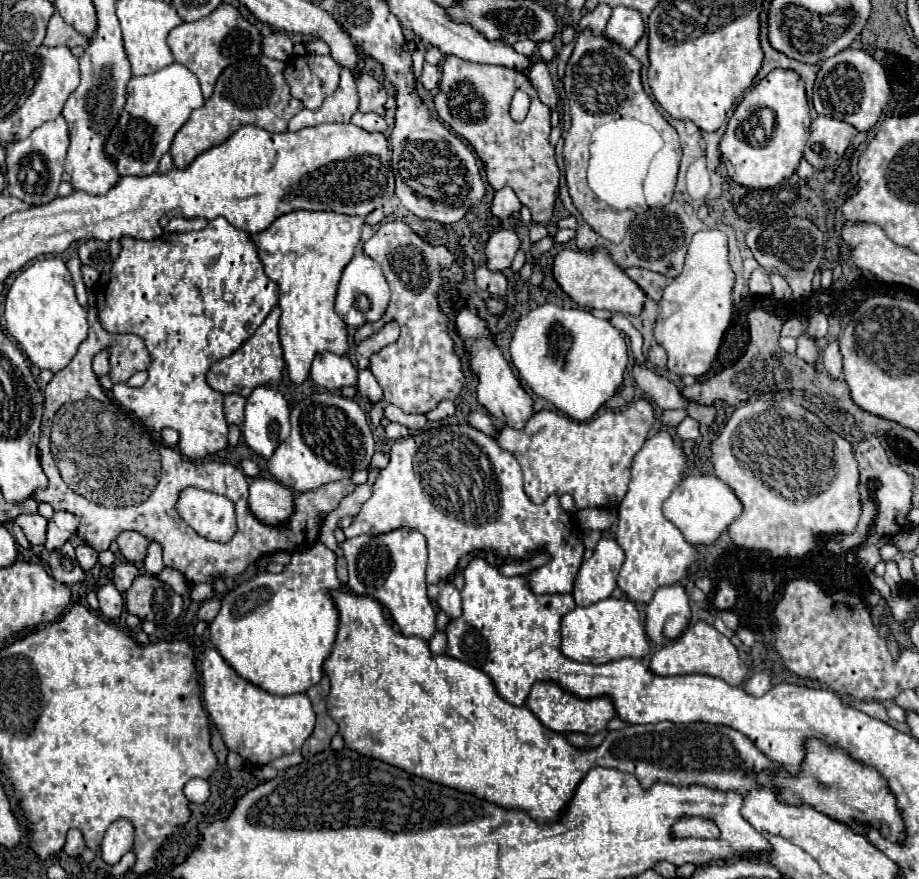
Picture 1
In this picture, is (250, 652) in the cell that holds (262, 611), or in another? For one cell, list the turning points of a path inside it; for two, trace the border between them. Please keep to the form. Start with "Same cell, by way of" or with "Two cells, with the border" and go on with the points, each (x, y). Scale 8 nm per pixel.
Same cell, by way of (256, 633)

